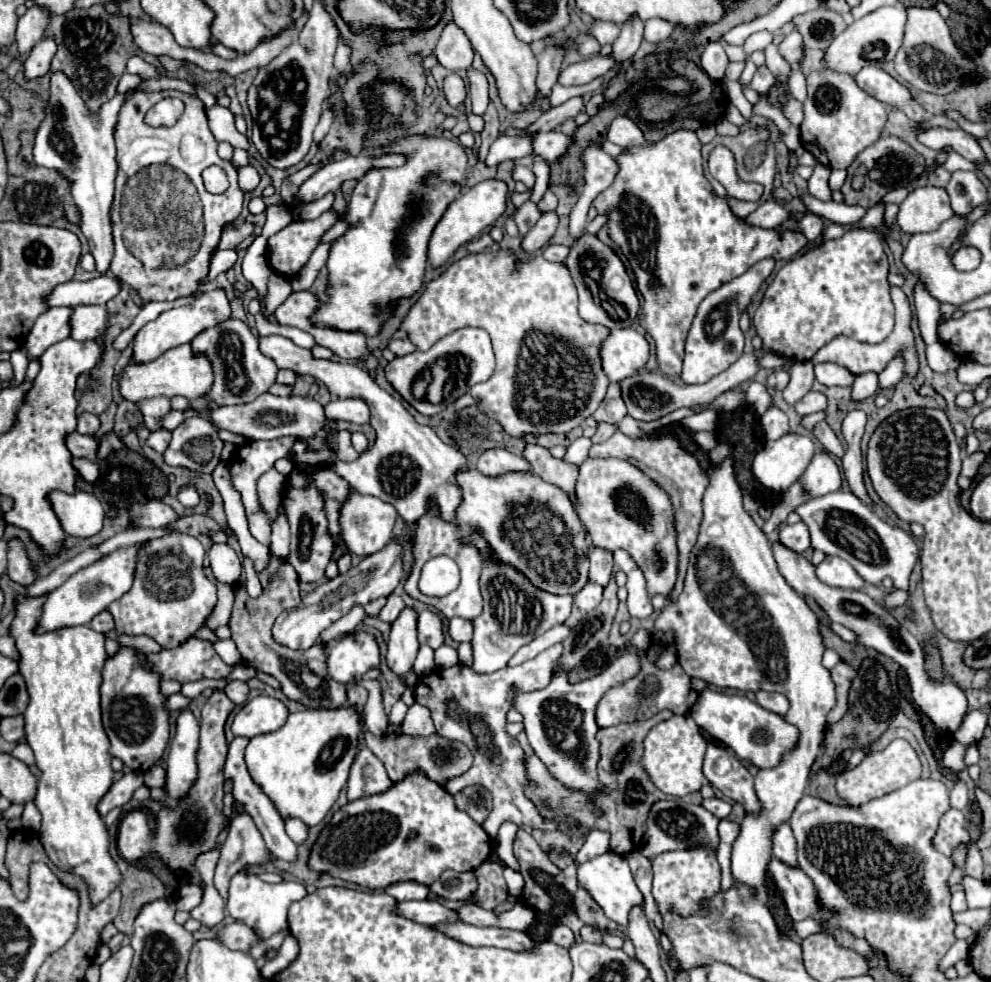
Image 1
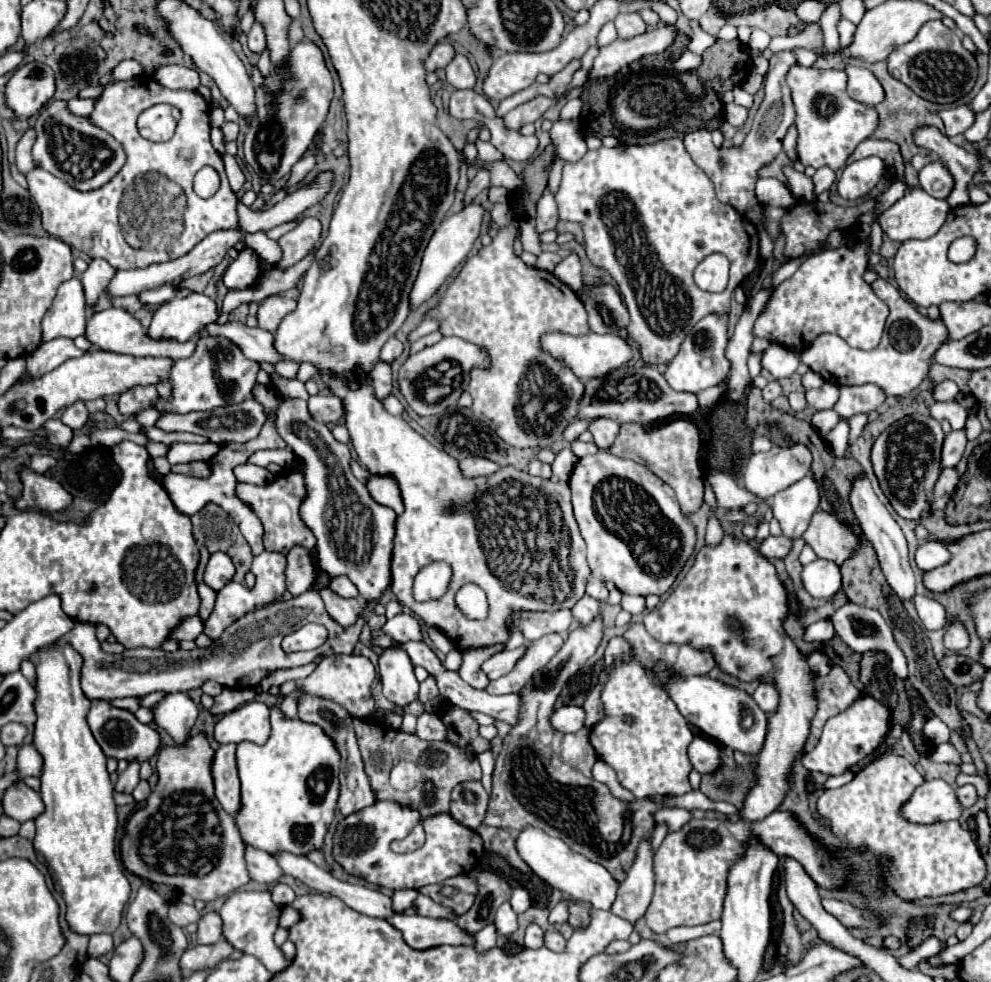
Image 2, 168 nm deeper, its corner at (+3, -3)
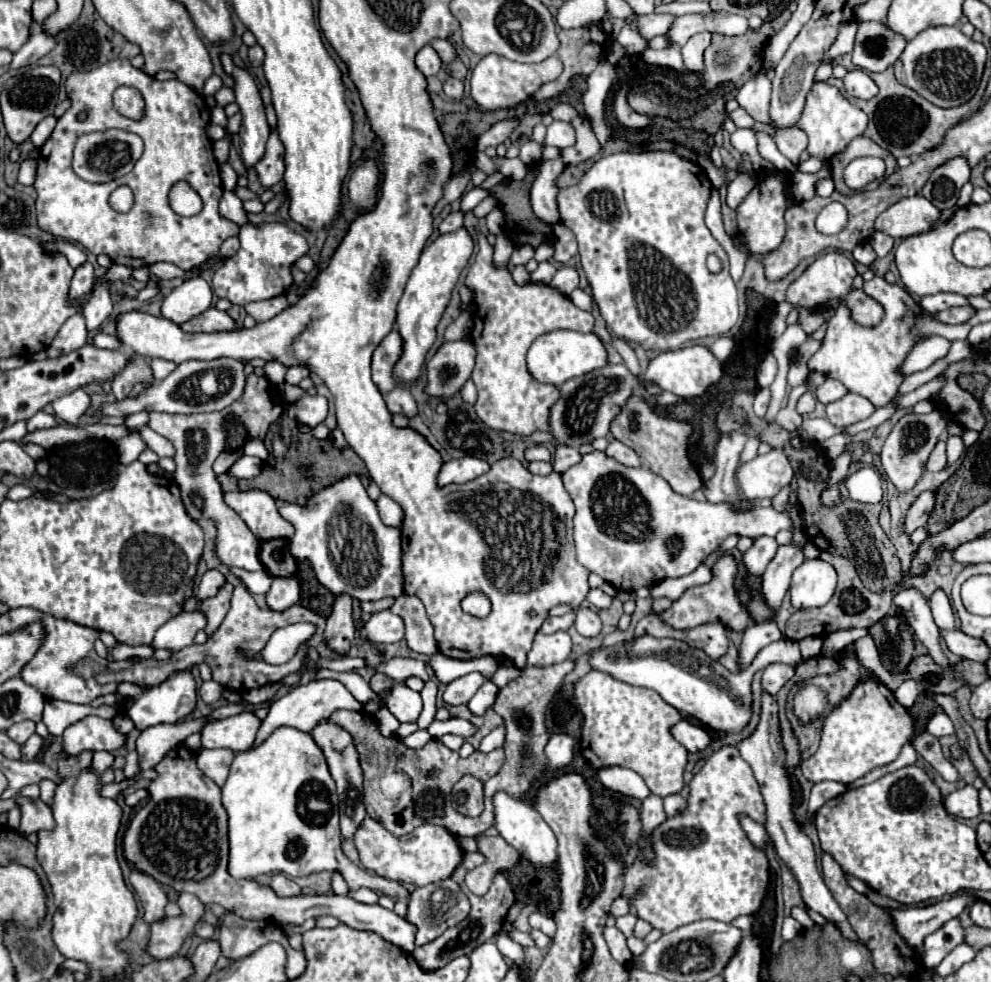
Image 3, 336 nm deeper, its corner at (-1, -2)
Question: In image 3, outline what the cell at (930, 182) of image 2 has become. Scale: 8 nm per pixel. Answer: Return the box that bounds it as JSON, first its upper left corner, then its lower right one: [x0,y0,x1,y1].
[921,157,969,209]

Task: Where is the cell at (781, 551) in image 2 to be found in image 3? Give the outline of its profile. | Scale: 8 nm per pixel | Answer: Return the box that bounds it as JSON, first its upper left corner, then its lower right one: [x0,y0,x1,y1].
[743,537,777,577]

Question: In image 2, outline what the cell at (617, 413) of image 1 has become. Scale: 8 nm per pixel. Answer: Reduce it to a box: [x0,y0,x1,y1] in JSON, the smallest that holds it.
[589,418,619,450]

